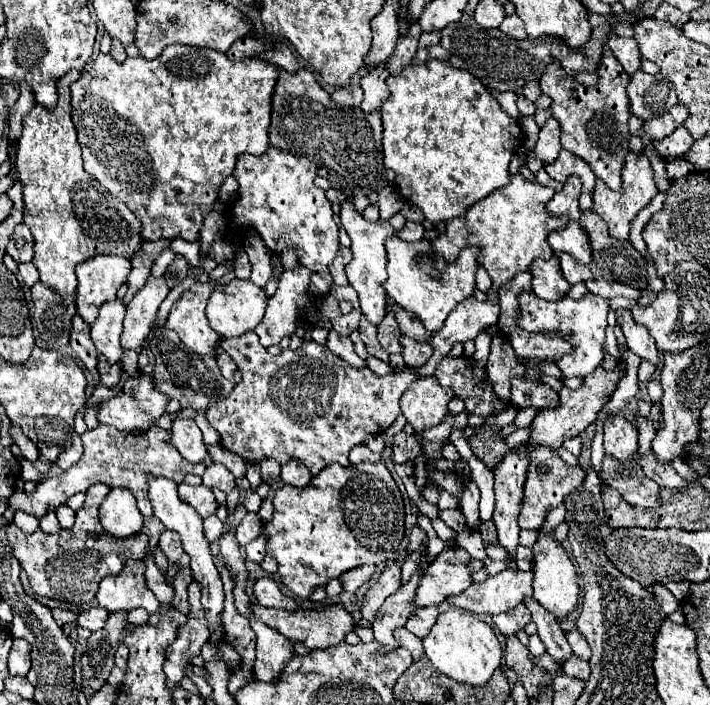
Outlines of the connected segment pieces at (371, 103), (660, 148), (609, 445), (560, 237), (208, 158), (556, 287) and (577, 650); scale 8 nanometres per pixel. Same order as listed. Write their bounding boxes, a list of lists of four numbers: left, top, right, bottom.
[[361,67,389,113],[651,127,693,157],[603,417,637,459],[549,221,593,265],[71,45,279,241],[529,255,571,301],[565,629,591,659]]

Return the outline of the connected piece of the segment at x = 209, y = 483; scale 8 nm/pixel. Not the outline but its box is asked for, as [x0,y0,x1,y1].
[203,465,235,493]

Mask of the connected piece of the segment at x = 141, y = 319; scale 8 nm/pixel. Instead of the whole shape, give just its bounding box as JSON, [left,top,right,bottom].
[121,277,169,351]

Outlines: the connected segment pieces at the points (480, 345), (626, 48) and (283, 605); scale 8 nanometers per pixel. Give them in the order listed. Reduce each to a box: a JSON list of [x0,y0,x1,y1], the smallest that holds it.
[[473,331,491,367],[607,35,641,75],[253,577,299,611]]

